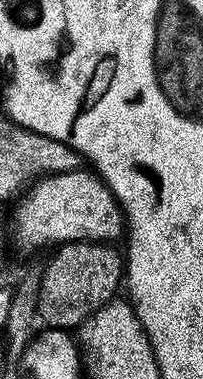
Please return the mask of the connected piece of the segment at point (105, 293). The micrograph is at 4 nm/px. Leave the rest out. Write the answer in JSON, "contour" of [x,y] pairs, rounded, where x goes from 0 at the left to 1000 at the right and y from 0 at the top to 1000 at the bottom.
{"contour":[[[399,633],[389,639],[340,639],[296,644],[266,662],[276,662],[261,678],[246,683],[232,707],[217,710],[212,720],[197,723],[197,763],[182,768],[182,818],[187,834],[202,847],[222,847],[222,858],[256,871],[355,871],[384,865],[424,844],[443,839],[468,823],[502,810],[502,805],[527,802],[581,776],[581,757],[596,755],[611,728],[611,686],[596,675],[552,654],[562,652],[537,641],[478,641],[448,639],[438,633]]]}

